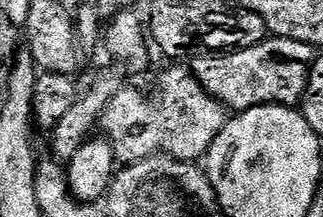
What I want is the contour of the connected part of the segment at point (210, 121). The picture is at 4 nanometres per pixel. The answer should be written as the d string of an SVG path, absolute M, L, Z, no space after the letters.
M187 66L171 67L175 68L160 78L148 98L132 98L118 89L100 116L98 129L109 140L120 165L137 164L155 154L165 154L179 162L198 161L198 156L205 155L228 127L229 116L224 105L203 89L198 75L183 68Z

